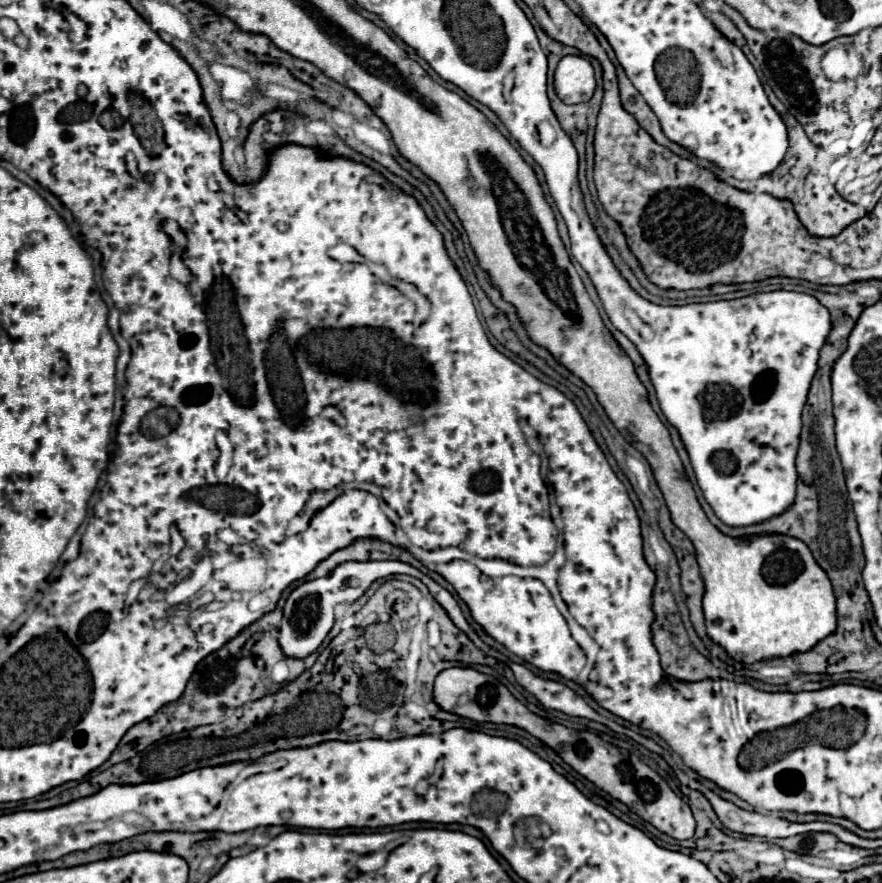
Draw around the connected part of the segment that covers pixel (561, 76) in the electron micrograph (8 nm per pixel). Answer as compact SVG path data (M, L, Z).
M565 56L555 70L555 92L565 104L589 102L595 92L595 72L587 58Z

